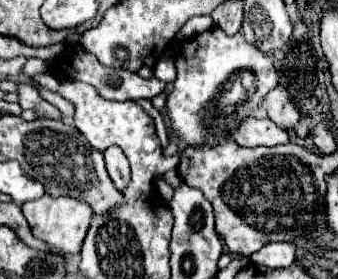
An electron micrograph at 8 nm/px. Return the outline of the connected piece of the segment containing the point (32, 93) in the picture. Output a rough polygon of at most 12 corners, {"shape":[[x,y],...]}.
{"shape":[[19,84],[19,106],[45,118],[61,112],[45,102],[31,84]]}

